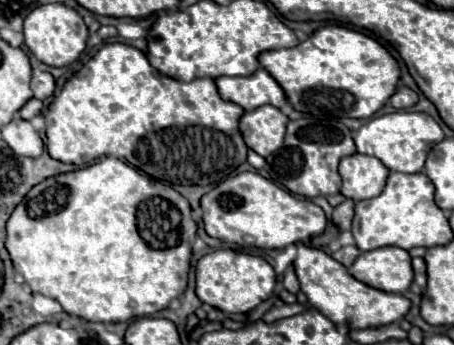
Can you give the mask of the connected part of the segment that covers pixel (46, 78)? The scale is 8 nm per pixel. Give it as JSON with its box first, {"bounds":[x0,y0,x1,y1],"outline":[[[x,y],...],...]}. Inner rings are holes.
{"bounds":[31,72,55,100],"outline":[[[35,72],[31,78],[31,90],[35,98],[45,100],[55,92],[55,78],[49,72]]]}

